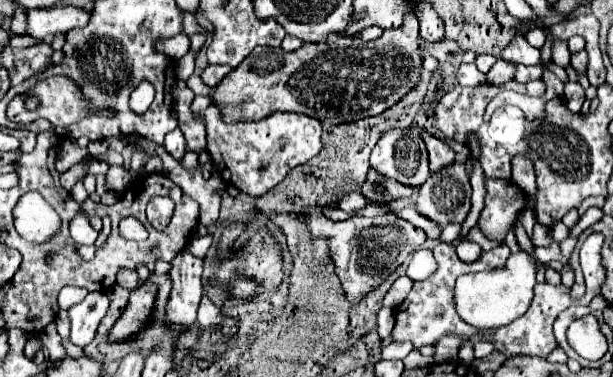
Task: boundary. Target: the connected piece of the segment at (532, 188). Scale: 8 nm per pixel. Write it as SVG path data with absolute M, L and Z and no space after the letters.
M516 154L512 158L512 180L522 186L530 196L536 192L536 180L534 172L530 170L530 158L526 154Z

